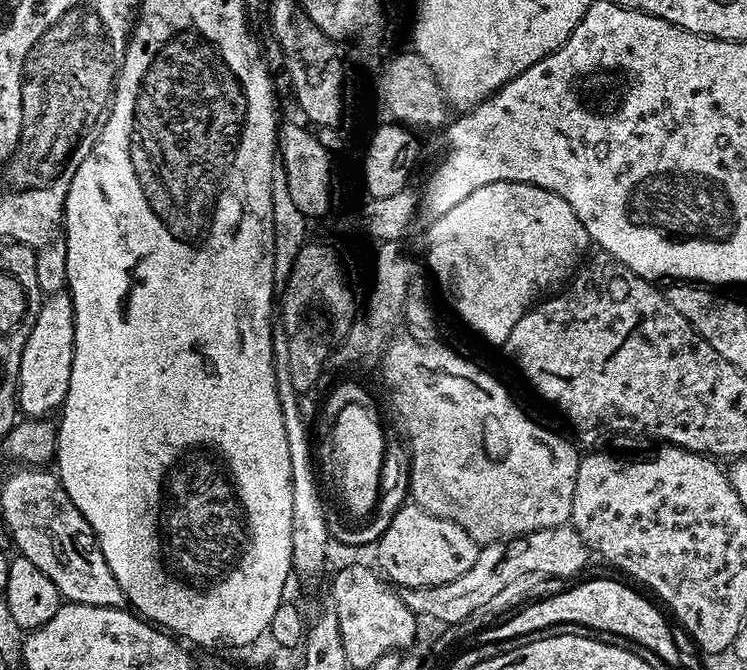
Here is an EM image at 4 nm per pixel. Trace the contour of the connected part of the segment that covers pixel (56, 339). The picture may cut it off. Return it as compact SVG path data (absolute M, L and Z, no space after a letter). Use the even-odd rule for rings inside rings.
M67 291L51 293L31 320L32 329L27 329L22 346L15 398L19 411L25 417L44 418L63 405L70 386L70 366L74 360L74 316Z

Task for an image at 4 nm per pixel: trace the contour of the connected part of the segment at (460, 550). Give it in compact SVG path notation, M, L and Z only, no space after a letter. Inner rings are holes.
M408 502L394 514L389 528L374 544L374 550L379 571L393 585L400 588L433 588L454 582L454 578L466 574L466 570L474 566L481 545L476 544L474 538L462 530L462 526L430 514L415 502Z

